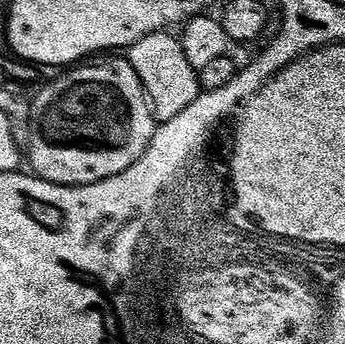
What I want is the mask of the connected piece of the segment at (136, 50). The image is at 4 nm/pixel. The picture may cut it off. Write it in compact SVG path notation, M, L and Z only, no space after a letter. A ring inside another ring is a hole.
M158 31L152 35L141 37L129 48L129 62L141 81L143 90L147 92L147 102L151 105L151 113L159 123L169 121L181 113L181 109L189 109L193 101L201 93L199 87L200 72L189 65L189 57L185 57L185 49L178 38L167 31Z

